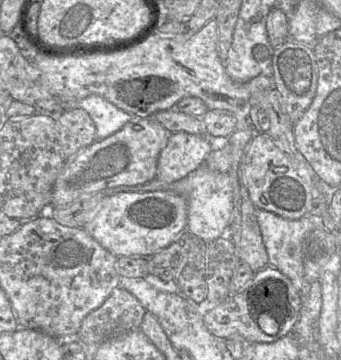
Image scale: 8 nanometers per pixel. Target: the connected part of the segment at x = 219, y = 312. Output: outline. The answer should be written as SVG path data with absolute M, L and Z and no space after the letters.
M270 264L255 271L254 277L243 291L232 293L223 301L211 305L204 316L208 330L220 338L242 336L249 343L268 343L276 341L288 334L293 334L295 325L300 315L302 305L301 293L295 288L291 280L277 268Z

